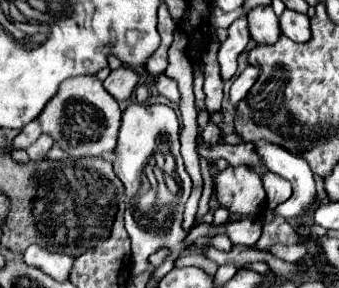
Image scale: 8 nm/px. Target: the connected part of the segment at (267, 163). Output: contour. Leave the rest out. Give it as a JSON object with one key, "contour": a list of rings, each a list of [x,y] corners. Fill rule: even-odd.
{"contour":[[[254,141],[254,151],[258,153],[262,165],[268,171],[274,171],[276,175],[280,175],[284,179],[290,179],[290,183],[294,185],[292,197],[286,203],[278,205],[274,211],[266,209],[264,215],[260,217],[260,221],[262,223],[270,221],[274,213],[282,215],[284,219],[298,217],[316,199],[314,177],[312,177],[312,171],[308,167],[308,163],[302,157],[292,155],[284,147],[268,143],[268,141]]]}

